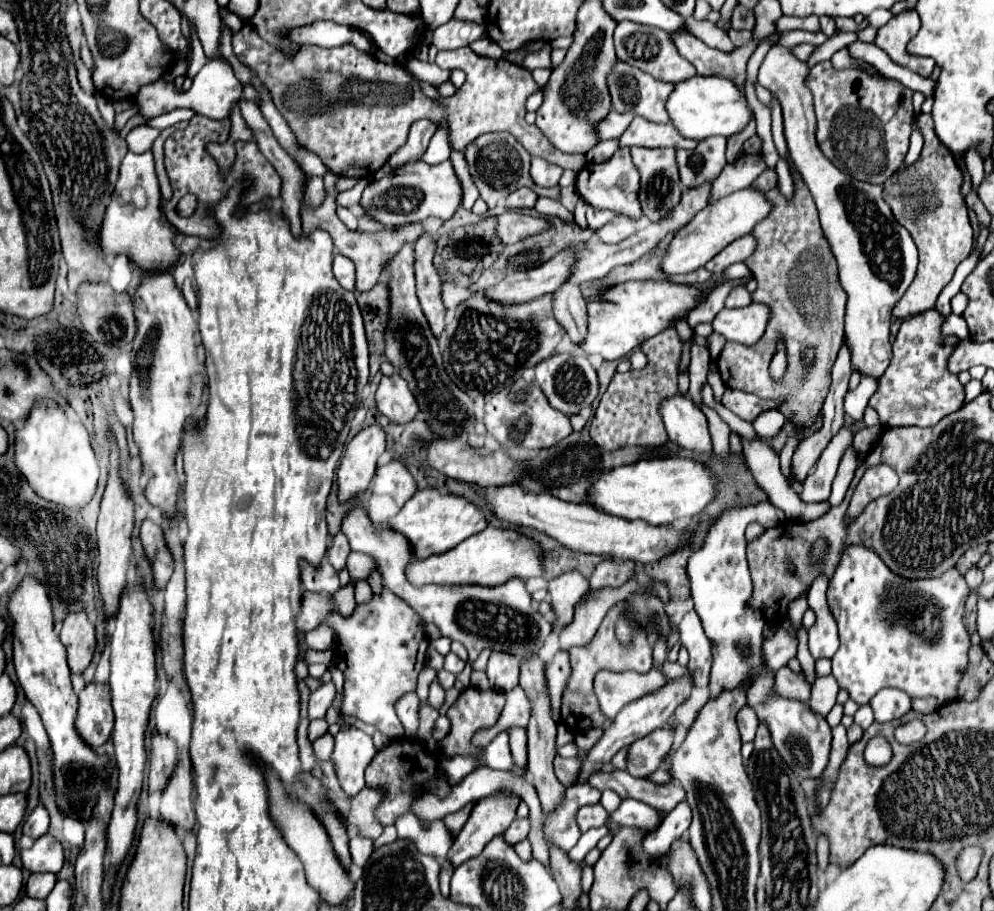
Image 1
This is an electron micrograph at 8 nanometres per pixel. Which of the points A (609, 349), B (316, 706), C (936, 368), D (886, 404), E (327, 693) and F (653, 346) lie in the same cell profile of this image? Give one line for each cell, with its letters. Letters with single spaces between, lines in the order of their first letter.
A
B E
C D
F

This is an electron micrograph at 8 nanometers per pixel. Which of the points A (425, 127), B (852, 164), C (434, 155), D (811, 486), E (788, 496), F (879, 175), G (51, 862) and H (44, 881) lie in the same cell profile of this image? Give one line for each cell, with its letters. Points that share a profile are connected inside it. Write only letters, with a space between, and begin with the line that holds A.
A
B F
C
D
E
G
H

